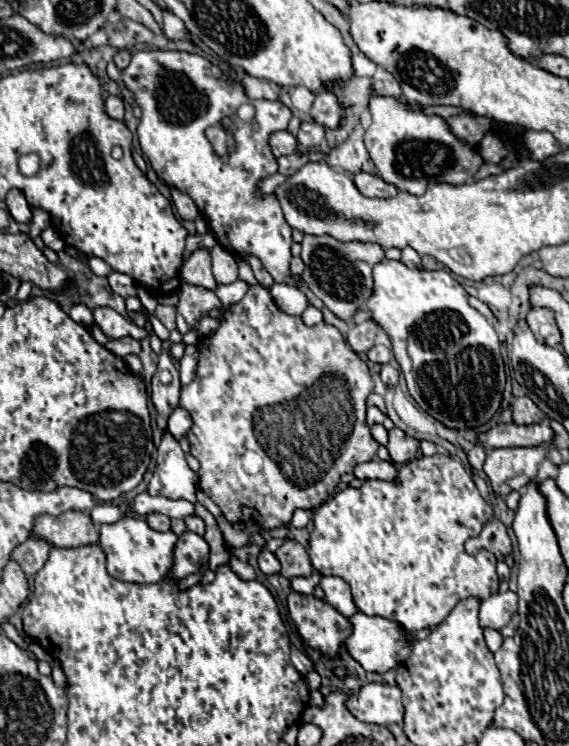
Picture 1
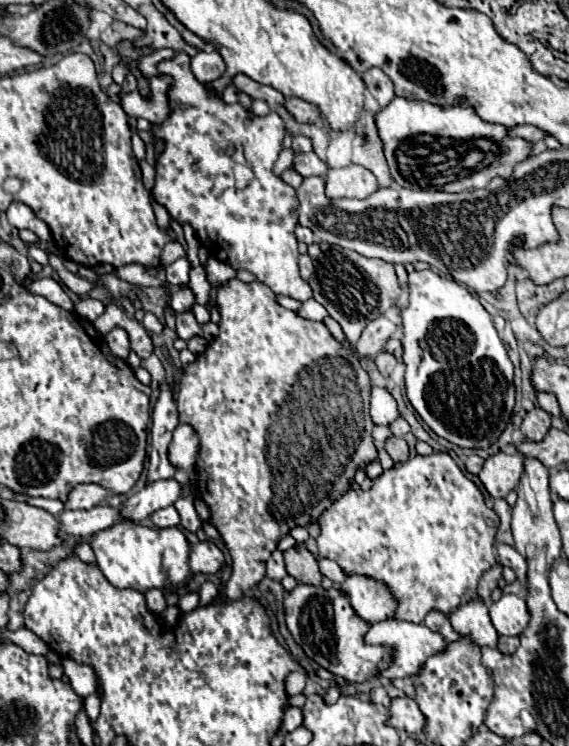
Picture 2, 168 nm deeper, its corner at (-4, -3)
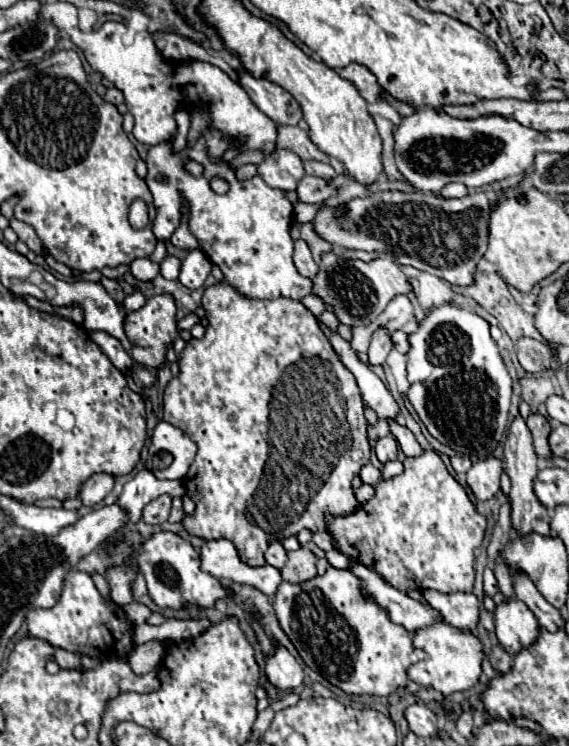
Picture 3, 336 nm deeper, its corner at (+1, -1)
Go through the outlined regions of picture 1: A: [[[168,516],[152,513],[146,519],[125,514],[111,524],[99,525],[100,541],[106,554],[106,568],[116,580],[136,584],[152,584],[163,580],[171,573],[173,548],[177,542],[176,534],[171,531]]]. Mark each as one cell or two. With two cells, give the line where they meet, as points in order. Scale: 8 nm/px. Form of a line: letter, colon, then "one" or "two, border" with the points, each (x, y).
A: two, border (146, 519), (146, 522), (153, 529), (170, 531)

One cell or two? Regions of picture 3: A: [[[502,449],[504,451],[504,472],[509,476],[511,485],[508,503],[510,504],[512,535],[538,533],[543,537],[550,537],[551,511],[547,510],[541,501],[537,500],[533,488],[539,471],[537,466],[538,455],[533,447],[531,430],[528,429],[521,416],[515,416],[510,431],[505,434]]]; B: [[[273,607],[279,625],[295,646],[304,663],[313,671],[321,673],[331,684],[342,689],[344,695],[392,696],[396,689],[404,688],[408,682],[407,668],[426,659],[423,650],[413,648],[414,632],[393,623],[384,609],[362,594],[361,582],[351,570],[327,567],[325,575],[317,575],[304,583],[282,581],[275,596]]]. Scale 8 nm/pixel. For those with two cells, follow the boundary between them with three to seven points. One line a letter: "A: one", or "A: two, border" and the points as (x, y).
A: one
B: one

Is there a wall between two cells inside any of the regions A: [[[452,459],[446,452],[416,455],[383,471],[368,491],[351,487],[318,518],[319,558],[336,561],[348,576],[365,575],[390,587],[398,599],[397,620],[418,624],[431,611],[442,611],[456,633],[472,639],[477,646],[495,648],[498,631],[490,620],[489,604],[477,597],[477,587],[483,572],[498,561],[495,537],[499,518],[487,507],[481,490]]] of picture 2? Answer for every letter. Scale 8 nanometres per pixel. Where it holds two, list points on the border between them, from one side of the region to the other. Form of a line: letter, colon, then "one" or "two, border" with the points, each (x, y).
A: two, border (476, 596), (459, 604), (447, 615)

